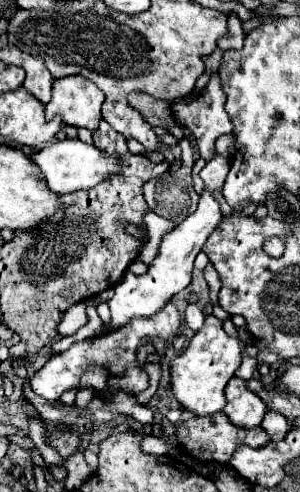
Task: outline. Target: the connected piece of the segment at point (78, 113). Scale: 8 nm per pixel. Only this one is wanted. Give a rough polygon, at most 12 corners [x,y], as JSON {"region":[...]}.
{"region":[[71,75],[53,83],[47,119],[95,131],[103,91]]}

